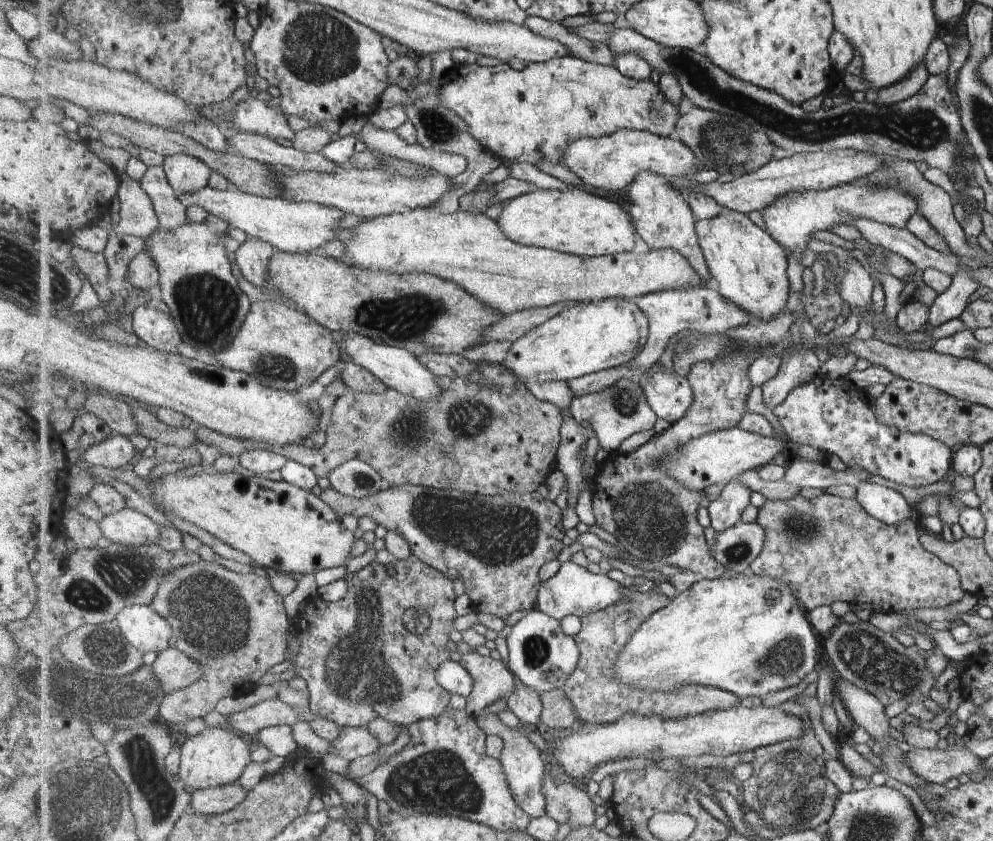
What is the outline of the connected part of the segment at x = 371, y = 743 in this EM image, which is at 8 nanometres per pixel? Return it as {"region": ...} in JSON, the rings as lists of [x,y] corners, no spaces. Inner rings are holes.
{"region":[[[347,727],[341,729],[339,738],[333,742],[333,753],[347,756],[352,761],[375,754],[381,745],[377,736],[373,736],[366,727]]]}

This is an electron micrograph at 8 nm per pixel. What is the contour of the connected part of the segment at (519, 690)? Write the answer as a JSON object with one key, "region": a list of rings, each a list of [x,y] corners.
{"region":[[[519,682],[515,692],[507,700],[509,709],[526,726],[535,726],[539,721],[542,721],[543,698],[537,690]]]}

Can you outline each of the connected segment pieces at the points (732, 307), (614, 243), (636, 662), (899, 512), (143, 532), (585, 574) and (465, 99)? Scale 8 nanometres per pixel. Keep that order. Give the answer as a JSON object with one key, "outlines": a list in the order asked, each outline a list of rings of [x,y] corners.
{"outlines":[[[[714,285],[653,292],[636,300],[636,304],[650,319],[650,338],[645,350],[627,365],[606,369],[569,381],[569,388],[573,390],[575,396],[603,392],[605,388],[613,386],[621,378],[640,378],[645,373],[648,373],[651,366],[663,356],[669,342],[677,336],[682,336],[686,330],[702,331],[708,334],[728,334],[741,326],[749,325],[750,323],[756,324],[753,314],[747,314],[743,308],[729,302]]],[[[571,188],[571,190],[538,189],[507,201],[496,220],[503,234],[513,242],[544,247],[581,257],[601,257],[631,251],[637,244],[631,214],[615,201]]],[[[746,572],[744,575],[739,575],[736,578],[730,578],[728,576],[719,579],[703,578],[701,581],[692,585],[690,589],[676,595],[669,606],[665,606],[665,608],[653,614],[653,616],[631,636],[630,642],[627,642],[627,645],[623,648],[623,653],[619,654],[619,659],[616,662],[616,675],[623,684],[635,686],[635,688],[648,688],[651,690],[659,690],[659,692],[671,692],[671,690],[673,690],[673,692],[675,692],[675,690],[679,690],[681,686],[701,684],[703,686],[711,686],[731,692],[741,699],[745,699],[747,697],[767,696],[767,694],[773,694],[799,684],[807,674],[811,674],[813,670],[819,670],[822,656],[824,656],[822,647],[823,640],[814,630],[809,620],[809,613],[797,598],[797,595],[794,594],[794,590],[791,590],[791,586],[789,586],[788,582],[777,580],[777,578],[755,575],[752,572]]],[[[863,482],[856,488],[856,499],[862,503],[870,516],[886,526],[897,526],[909,518],[909,506],[901,494],[889,486],[877,482]]],[[[126,508],[117,514],[104,515],[99,523],[105,541],[125,546],[151,546],[159,542],[159,526],[149,516]]],[[[568,561],[562,564],[556,576],[542,582],[536,608],[556,620],[563,620],[565,616],[569,615],[575,615],[582,620],[589,614],[595,614],[615,606],[623,598],[623,585],[619,582],[609,578],[607,574],[594,574],[589,572],[585,566],[577,566]]],[[[569,56],[543,63],[529,63],[522,70],[501,63],[492,68],[481,64],[457,65],[442,81],[439,93],[441,102],[459,114],[469,124],[469,134],[493,152],[503,162],[527,162],[537,165],[545,160],[561,164],[566,152],[583,138],[611,136],[619,130],[648,131],[658,136],[674,136],[675,126],[682,118],[679,106],[662,92],[659,83],[637,80],[623,75],[615,66],[586,62]]]]}

